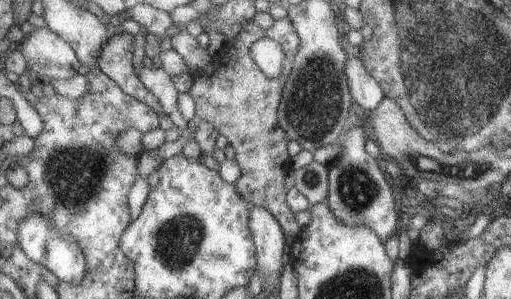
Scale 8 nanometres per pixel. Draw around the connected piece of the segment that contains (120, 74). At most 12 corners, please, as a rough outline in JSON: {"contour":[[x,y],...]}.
{"contour":[[130,34],[109,36],[96,67],[123,94],[163,110],[132,68]]}

